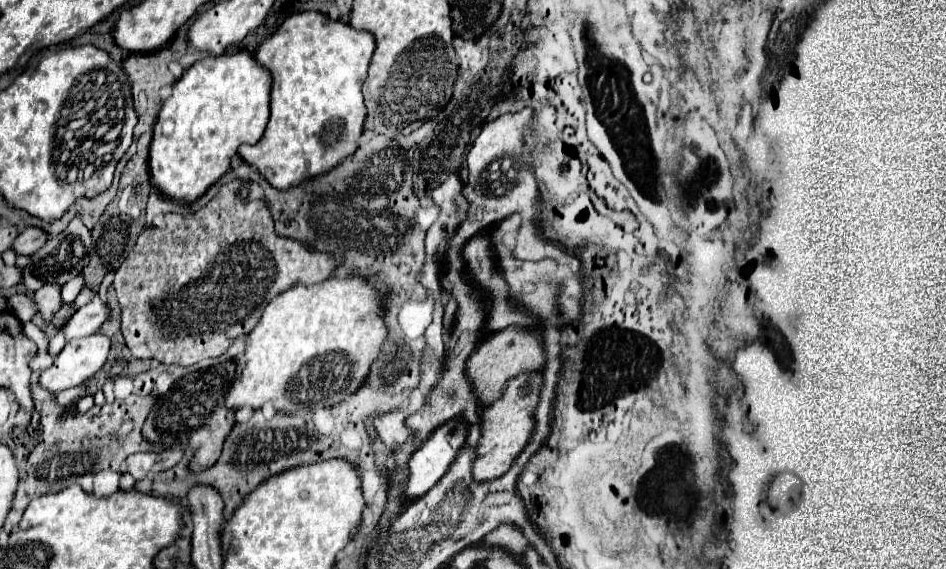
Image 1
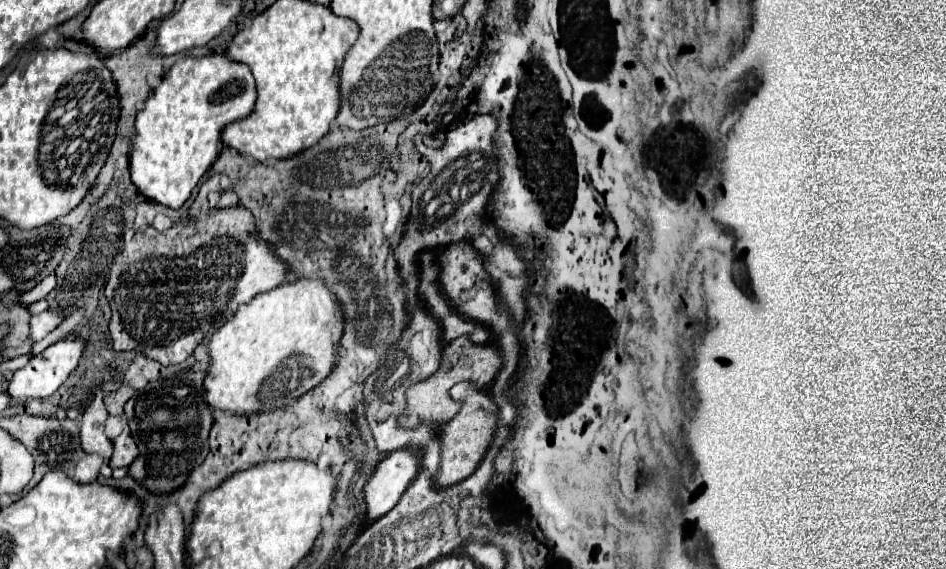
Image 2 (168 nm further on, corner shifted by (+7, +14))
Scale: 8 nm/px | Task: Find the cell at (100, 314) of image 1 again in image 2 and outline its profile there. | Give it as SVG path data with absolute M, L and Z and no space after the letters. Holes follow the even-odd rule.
M58 308L58 310L46 310L42 314L32 316L32 324L30 324L30 338L32 340L42 340L46 334L50 334L56 326L60 326L66 320L66 314Z

